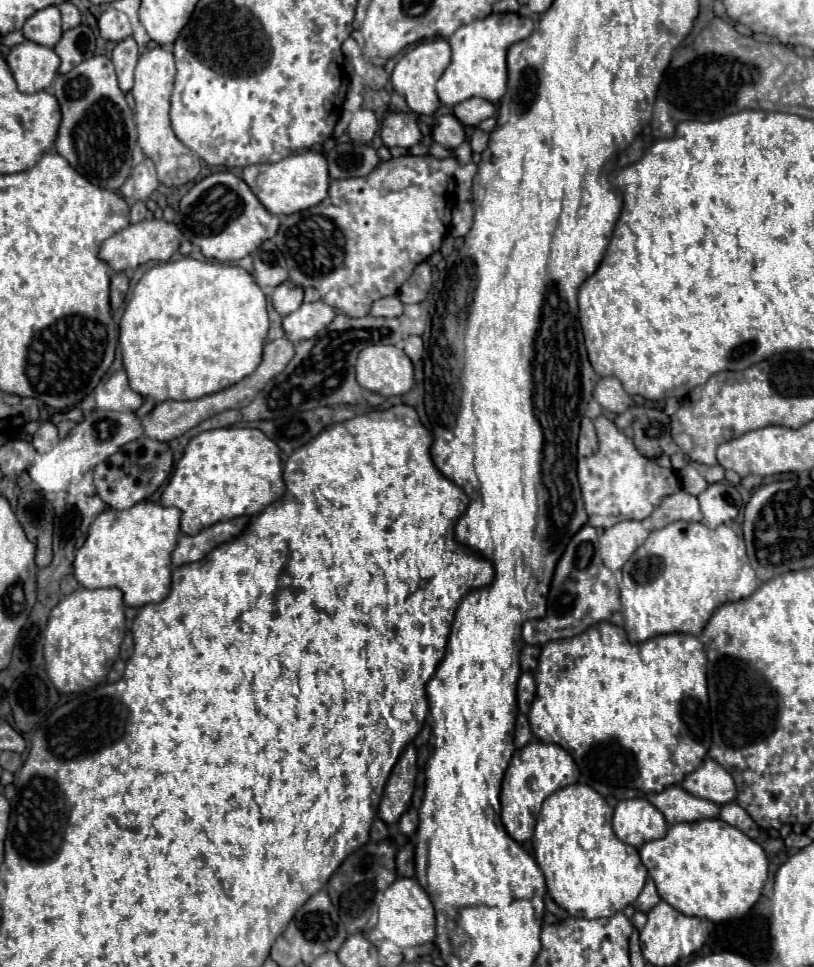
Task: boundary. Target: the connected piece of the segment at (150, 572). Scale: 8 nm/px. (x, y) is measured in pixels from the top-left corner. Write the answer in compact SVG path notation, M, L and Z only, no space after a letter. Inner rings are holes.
M141 501L131 509L103 511L89 527L89 535L83 547L75 555L75 577L87 589L117 587L125 593L125 603L129 607L143 607L147 603L163 601L171 591L171 553L179 537L181 511L177 507L163 507L153 501Z

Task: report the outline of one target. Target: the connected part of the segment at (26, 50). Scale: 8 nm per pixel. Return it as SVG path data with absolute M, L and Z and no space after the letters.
M23 41L11 47L7 65L19 85L19 91L35 93L41 89L49 89L59 67L59 57L51 47Z

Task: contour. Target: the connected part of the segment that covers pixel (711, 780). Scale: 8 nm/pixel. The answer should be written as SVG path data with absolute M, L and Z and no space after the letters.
M709 757L701 763L699 769L689 773L681 785L691 795L713 801L717 805L731 803L737 797L733 777L717 761L713 761Z

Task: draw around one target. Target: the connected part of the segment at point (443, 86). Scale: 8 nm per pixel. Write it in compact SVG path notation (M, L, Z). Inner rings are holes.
M491 13L485 19L475 19L469 25L459 27L451 37L453 59L443 77L437 81L437 95L443 105L457 105L471 97L481 97L497 103L507 91L507 49L529 37L533 21L519 13Z

